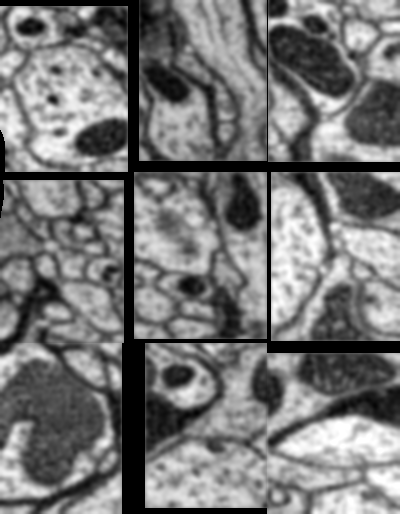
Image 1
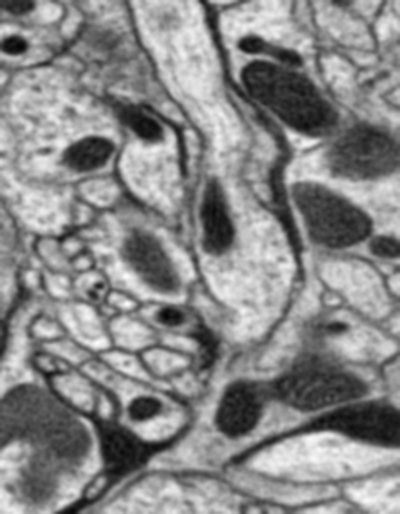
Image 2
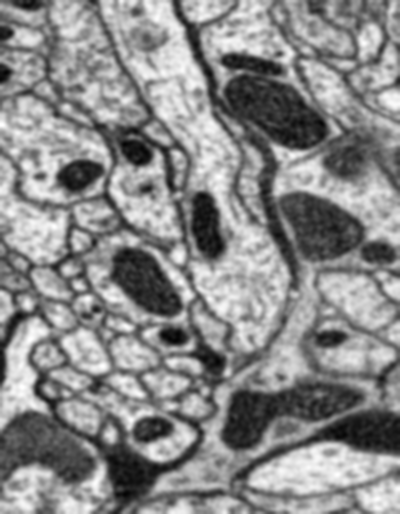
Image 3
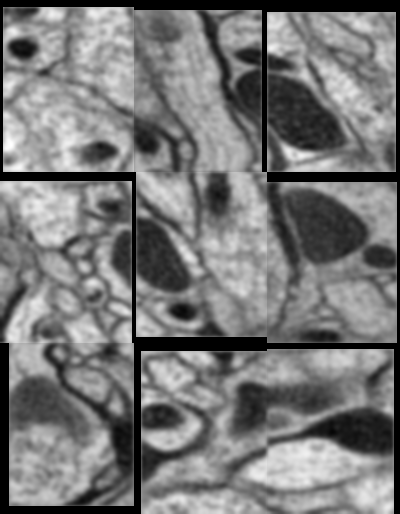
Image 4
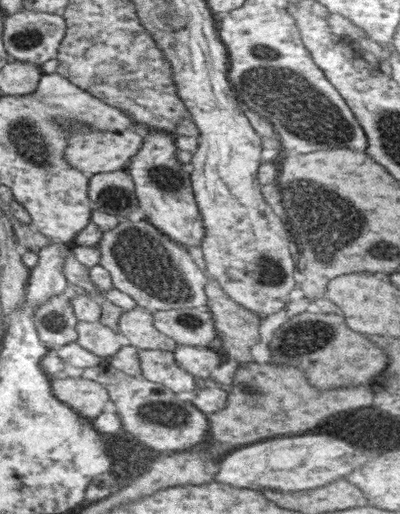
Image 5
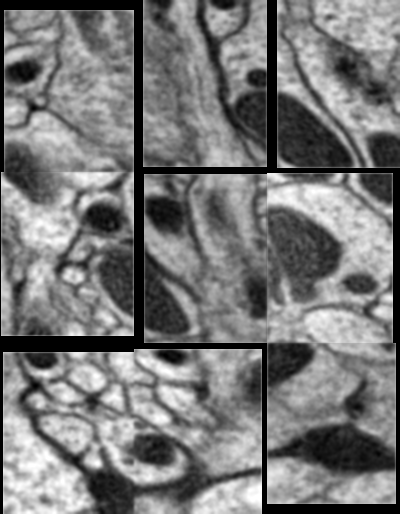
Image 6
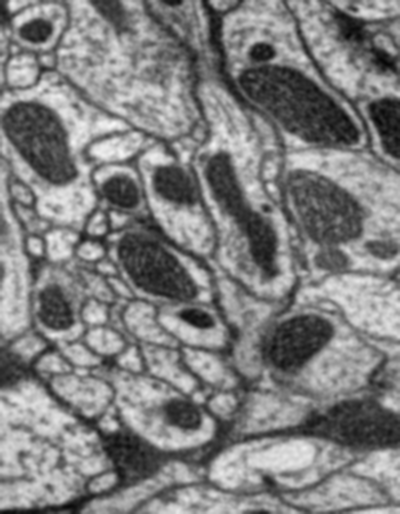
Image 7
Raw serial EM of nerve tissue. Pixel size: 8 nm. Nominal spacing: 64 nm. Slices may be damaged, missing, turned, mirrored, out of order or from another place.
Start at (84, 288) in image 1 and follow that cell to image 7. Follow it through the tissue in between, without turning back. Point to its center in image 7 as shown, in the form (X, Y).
(104, 341)

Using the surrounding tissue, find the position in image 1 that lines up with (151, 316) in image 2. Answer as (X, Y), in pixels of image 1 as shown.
(176, 286)

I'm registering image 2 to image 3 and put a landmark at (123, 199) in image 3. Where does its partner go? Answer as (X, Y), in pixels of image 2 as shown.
(134, 177)

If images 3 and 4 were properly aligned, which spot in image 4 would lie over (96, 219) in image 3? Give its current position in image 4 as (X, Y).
(104, 204)

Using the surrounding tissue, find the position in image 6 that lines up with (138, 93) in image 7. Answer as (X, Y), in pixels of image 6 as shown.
(128, 133)

